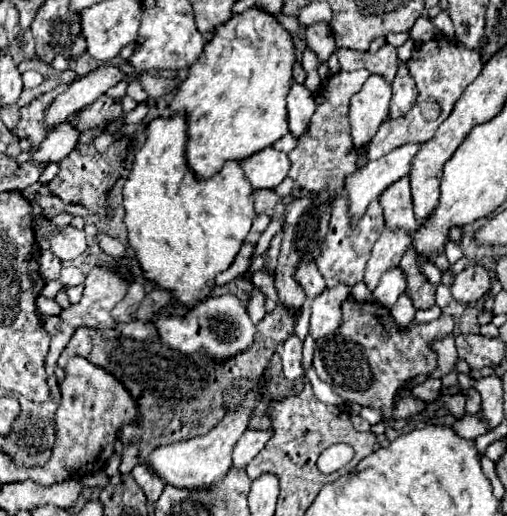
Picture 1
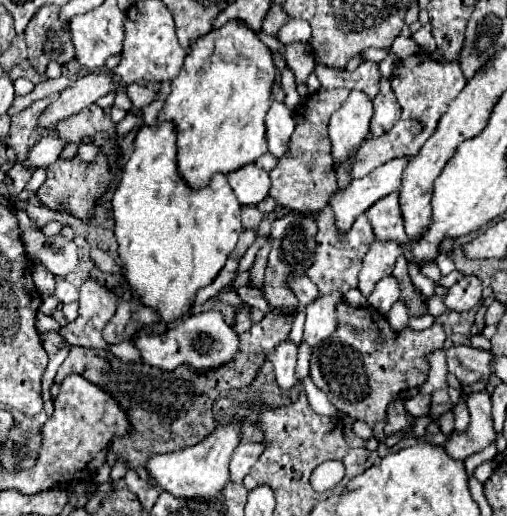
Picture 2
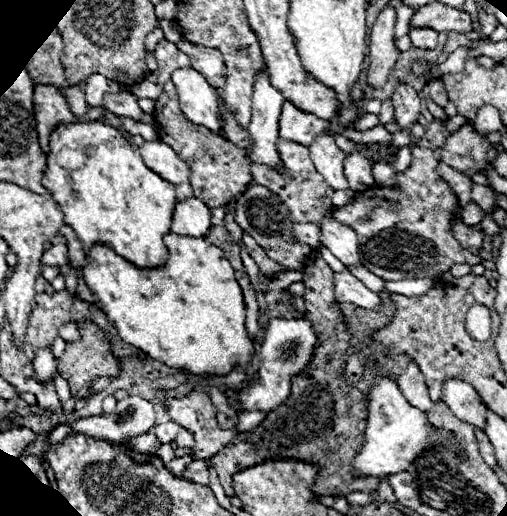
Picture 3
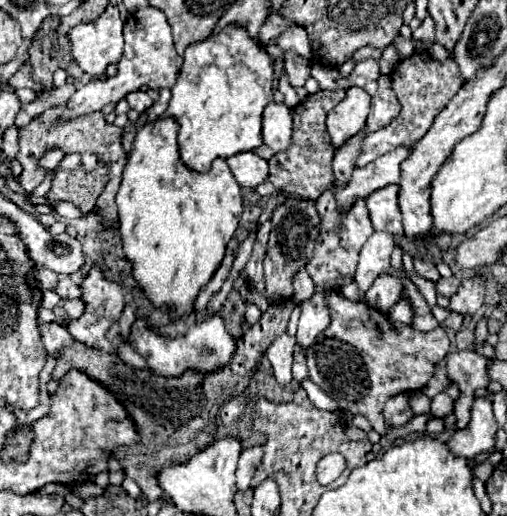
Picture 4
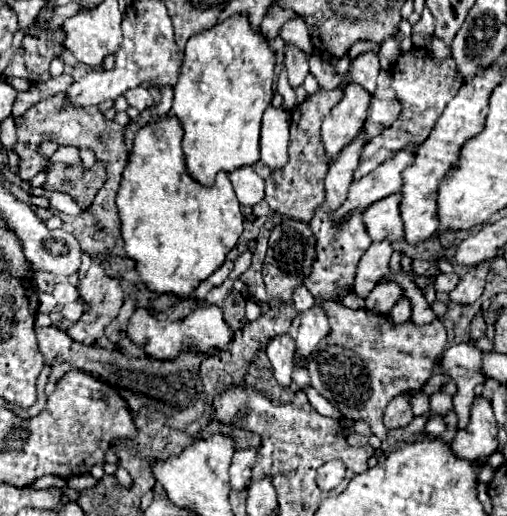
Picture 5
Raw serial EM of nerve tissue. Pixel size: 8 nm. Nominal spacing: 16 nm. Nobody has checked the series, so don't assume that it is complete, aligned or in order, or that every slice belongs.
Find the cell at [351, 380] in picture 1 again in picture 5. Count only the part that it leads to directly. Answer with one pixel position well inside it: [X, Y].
[366, 363]

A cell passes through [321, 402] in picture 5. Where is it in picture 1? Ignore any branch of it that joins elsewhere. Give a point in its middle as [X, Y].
[323, 391]

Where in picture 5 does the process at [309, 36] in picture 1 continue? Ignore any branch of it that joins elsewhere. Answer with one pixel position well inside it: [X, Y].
[298, 64]

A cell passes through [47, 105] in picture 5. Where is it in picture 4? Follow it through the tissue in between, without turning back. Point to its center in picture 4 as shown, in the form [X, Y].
[91, 133]

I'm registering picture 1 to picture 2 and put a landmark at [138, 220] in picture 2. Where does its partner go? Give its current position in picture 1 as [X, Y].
[148, 209]

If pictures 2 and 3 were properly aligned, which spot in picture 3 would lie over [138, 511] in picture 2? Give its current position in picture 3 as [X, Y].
[389, 509]

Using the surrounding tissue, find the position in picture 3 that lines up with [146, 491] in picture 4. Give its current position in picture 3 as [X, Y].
[368, 488]

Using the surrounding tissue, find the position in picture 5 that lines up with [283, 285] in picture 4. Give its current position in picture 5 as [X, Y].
[282, 294]

